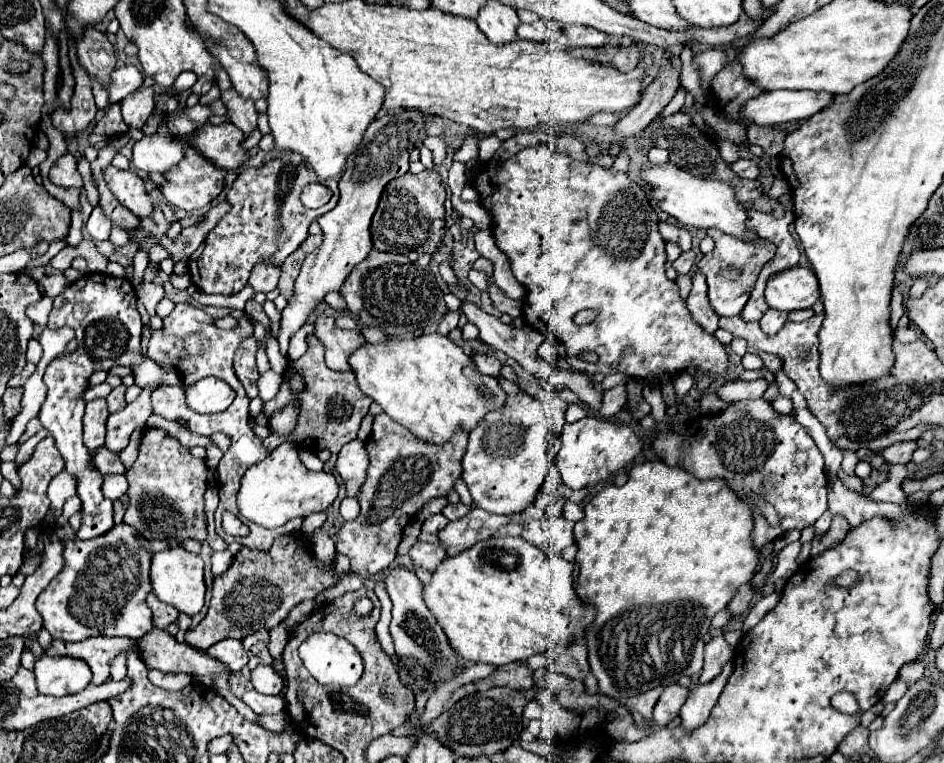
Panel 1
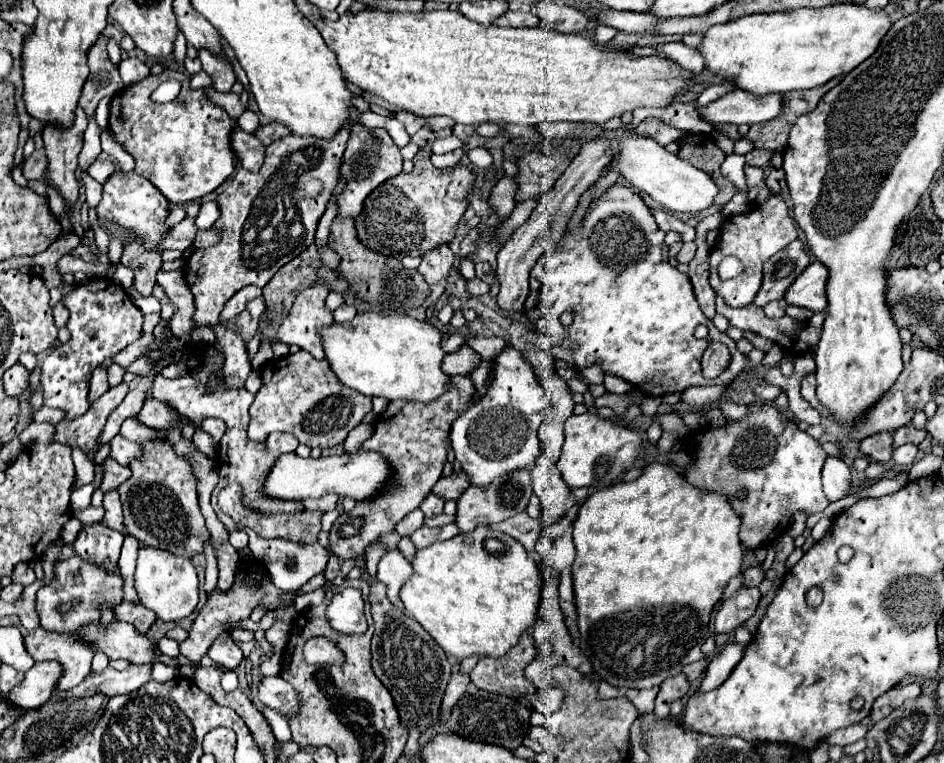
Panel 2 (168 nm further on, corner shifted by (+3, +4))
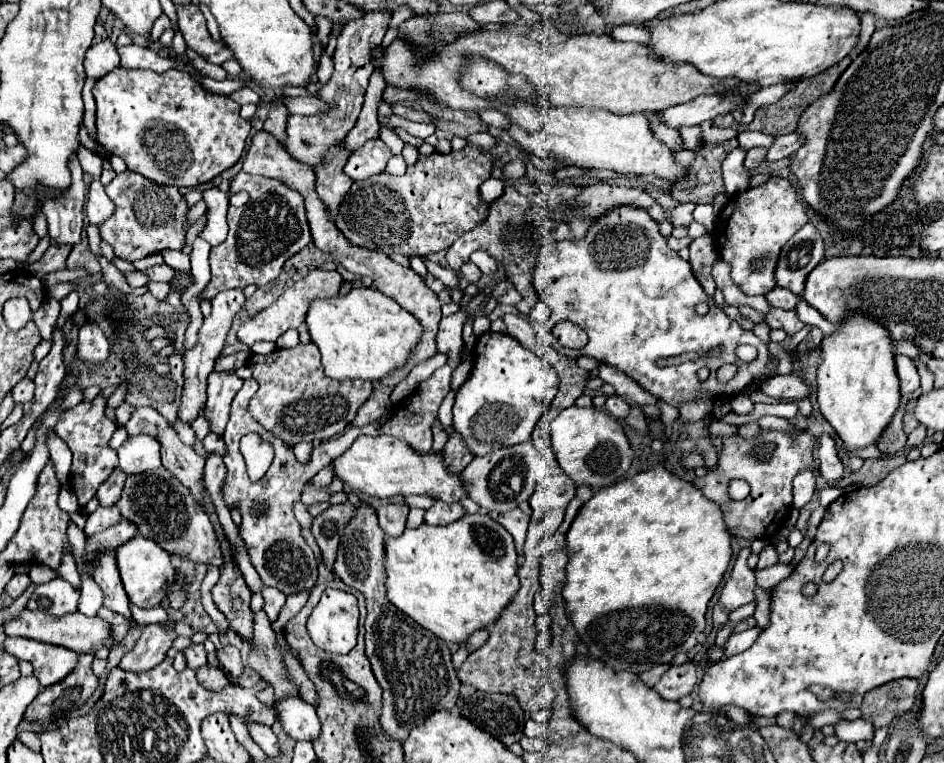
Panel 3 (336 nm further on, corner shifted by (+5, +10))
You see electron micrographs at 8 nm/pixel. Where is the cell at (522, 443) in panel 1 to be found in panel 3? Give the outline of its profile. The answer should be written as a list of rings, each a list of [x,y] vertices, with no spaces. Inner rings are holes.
[[[485,332],[475,344],[475,362],[469,378],[457,390],[453,404],[453,428],[465,440],[473,456],[485,456],[499,448],[515,446],[531,438],[535,422],[545,414],[557,394],[557,374],[509,334]]]

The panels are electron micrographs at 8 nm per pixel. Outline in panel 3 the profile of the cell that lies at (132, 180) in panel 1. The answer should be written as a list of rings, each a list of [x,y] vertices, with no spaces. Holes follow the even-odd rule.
[[[125,170],[105,186],[105,192],[113,200],[115,212],[111,214],[111,218],[99,224],[99,234],[103,242],[113,246],[115,256],[133,262],[155,252],[183,248],[185,244],[183,224],[185,224],[187,204],[177,188],[159,186],[157,182],[151,182],[137,172]]]

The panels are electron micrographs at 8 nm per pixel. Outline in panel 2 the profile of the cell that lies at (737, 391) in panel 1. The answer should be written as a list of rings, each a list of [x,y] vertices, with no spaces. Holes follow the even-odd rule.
[[[759,384],[757,390],[755,390],[757,398],[761,400],[767,400],[767,402],[773,402],[779,394],[781,394],[781,388],[779,386],[773,386],[773,384]]]

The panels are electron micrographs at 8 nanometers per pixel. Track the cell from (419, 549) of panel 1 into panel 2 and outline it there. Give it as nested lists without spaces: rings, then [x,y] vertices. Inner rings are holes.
[[[449,522],[441,528],[429,528],[429,526],[421,526],[419,530],[415,530],[411,534],[411,540],[417,548],[425,548],[429,544],[435,544],[435,542],[443,542],[443,540],[449,540],[453,536],[457,536],[461,530],[457,528],[455,522]]]

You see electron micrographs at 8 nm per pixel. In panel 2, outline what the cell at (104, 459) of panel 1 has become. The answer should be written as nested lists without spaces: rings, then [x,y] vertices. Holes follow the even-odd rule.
[[[107,458],[103,462],[103,466],[105,466],[105,474],[103,474],[103,482],[101,482],[103,492],[111,492],[111,490],[119,488],[131,476],[131,470],[127,466],[117,464],[113,458]]]

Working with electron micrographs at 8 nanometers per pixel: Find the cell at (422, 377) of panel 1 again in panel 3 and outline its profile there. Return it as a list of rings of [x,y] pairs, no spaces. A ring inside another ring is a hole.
[[[353,288],[347,296],[313,300],[307,312],[311,340],[321,350],[325,374],[333,380],[367,380],[375,382],[403,368],[415,346],[421,342],[423,326],[403,310],[393,298],[377,288]]]

